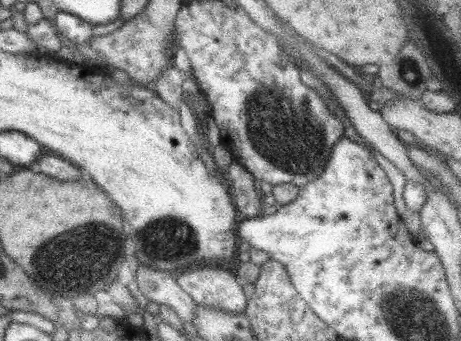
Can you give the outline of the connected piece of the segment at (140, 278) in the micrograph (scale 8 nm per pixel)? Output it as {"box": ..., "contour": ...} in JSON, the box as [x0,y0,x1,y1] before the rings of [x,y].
{"box":[134,263,195,324],"contour":[[[139,263],[134,280],[145,298],[157,305],[165,304],[177,314],[181,322],[192,324],[195,302],[176,283],[173,274]]]}

